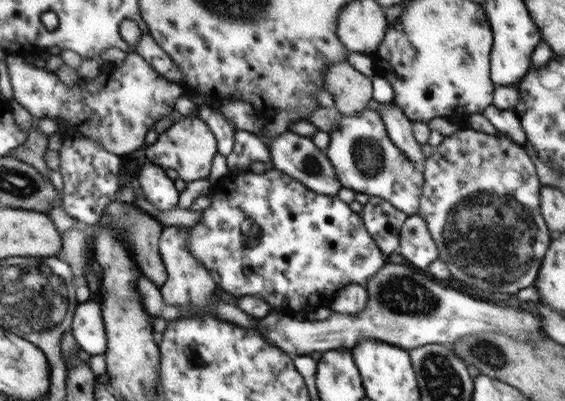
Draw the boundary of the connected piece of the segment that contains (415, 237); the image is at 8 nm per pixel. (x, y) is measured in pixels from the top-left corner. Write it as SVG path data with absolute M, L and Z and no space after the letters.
M409 216L405 220L400 230L397 252L418 271L429 268L429 264L438 258L437 245L423 217Z

